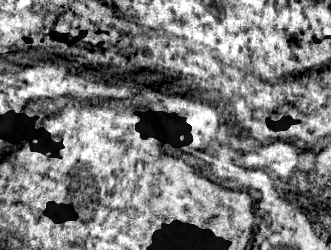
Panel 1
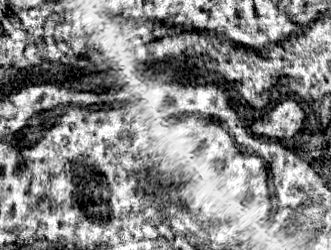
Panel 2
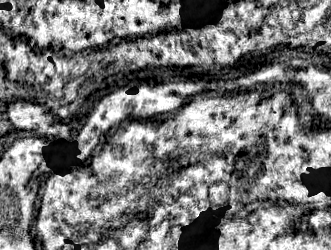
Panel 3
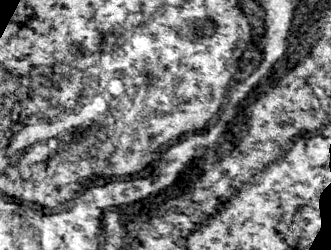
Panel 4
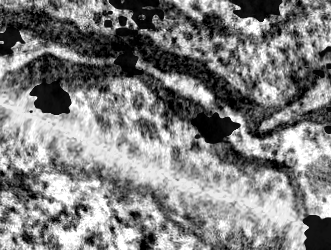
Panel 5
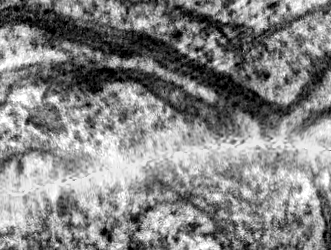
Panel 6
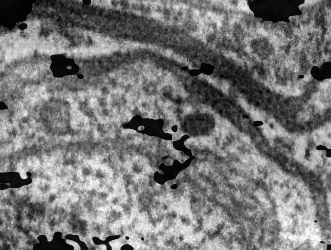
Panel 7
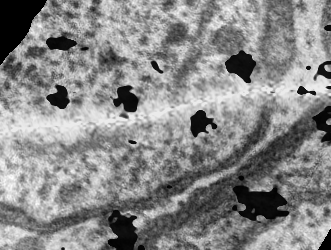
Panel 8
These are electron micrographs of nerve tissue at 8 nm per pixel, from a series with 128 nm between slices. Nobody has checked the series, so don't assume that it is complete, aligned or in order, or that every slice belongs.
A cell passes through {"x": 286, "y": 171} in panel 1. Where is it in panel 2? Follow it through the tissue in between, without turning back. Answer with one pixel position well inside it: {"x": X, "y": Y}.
{"x": 286, "y": 119}

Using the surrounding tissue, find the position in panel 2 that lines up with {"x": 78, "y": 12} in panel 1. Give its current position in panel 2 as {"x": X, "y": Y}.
{"x": 69, "y": 30}

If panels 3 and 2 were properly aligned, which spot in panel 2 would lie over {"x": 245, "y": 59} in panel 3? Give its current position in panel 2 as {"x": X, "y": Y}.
{"x": 94, "y": 63}

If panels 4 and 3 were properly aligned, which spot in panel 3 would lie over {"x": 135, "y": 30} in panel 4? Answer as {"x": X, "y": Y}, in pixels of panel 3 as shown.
{"x": 236, "y": 191}

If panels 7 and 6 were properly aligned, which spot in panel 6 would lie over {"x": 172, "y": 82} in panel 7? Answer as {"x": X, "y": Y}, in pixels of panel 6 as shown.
{"x": 161, "y": 85}

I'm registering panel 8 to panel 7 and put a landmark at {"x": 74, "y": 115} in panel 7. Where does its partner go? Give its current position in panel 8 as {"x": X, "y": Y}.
{"x": 216, "y": 53}

